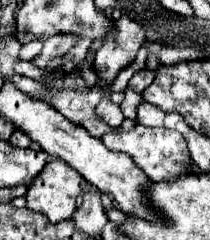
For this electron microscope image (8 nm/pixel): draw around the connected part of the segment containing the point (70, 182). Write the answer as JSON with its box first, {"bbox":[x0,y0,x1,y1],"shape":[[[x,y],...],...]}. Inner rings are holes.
{"bbox":[26,156,82,224],"shape":[[[48,156],[46,168],[28,186],[26,206],[46,214],[54,224],[66,220],[76,210],[76,196],[82,192],[80,182],[82,176],[74,168]]]}

